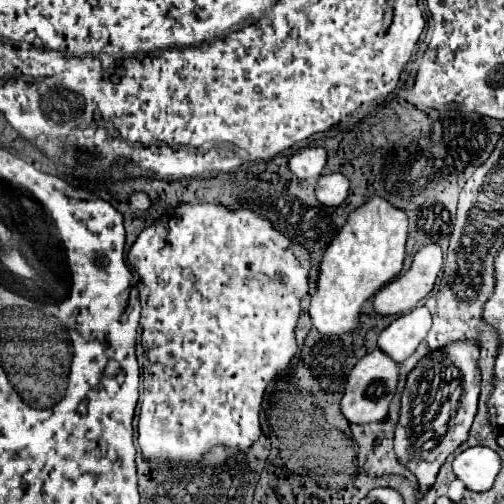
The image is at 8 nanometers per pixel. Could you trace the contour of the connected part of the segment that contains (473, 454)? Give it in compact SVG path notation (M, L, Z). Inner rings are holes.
M475 446L461 452L453 460L455 476L471 490L471 492L487 492L495 484L495 476L501 470L501 458L497 452L485 446Z

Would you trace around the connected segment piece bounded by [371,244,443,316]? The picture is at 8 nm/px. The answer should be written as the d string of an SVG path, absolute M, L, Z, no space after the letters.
M429 244L429 246L423 246L415 258L413 258L413 264L411 268L397 276L393 282L389 282L385 288L381 288L373 298L371 298L371 304L373 304L373 310L379 314L379 316L391 316L391 314L403 314L403 312L409 312L413 310L435 286L435 280L441 272L441 266L443 266L443 252L437 244Z

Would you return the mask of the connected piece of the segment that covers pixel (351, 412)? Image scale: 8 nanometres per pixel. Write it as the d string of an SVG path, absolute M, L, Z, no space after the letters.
M381 350L369 352L353 366L353 370L347 376L345 392L339 402L341 414L351 424L369 424L369 422L383 420L383 416L387 416L389 402L397 390L397 380L399 380L399 364L387 358Z

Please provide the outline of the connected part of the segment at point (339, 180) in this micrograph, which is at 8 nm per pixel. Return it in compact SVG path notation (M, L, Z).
M343 174L321 176L315 186L315 196L323 206L339 206L349 192L349 182Z

